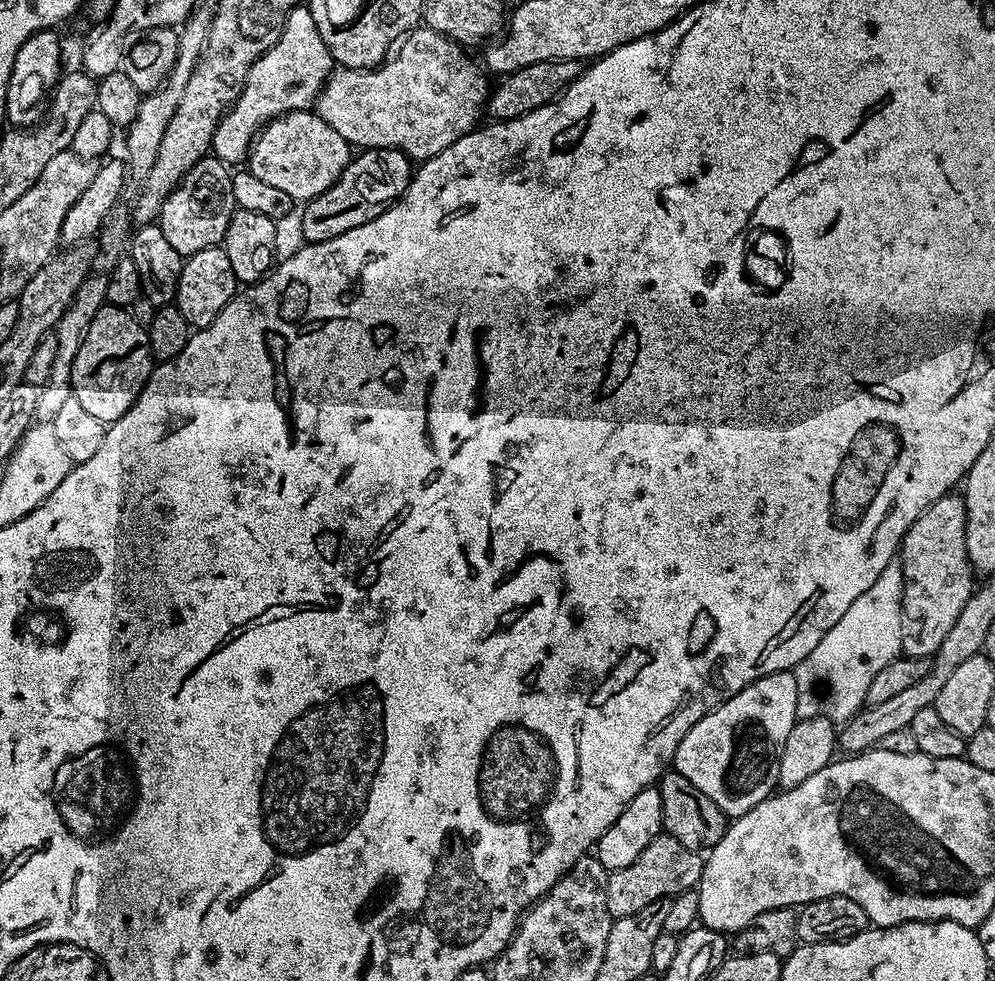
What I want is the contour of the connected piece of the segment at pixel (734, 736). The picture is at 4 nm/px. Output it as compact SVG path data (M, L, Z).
M795 671L775 672L758 678L717 708L707 712L678 742L675 771L681 772L706 798L711 798L724 815L746 814L758 802L773 795L782 758L782 746L798 719L798 686Z

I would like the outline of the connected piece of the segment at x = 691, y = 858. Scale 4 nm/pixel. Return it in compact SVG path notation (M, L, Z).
M662 834L638 854L630 866L622 866L622 870L614 870L608 874L606 882L606 906L613 920L626 918L630 914L638 914L645 906L659 900L668 900L679 892L696 888L702 878L705 857L699 852L690 850L690 846L682 846L678 838Z

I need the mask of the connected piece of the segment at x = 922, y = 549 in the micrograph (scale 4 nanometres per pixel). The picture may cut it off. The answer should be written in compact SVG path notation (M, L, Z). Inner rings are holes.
M963 495L938 498L910 526L898 553L904 575L900 647L905 656L935 656L938 646L950 634L962 606L974 591L972 563L966 554L966 506Z

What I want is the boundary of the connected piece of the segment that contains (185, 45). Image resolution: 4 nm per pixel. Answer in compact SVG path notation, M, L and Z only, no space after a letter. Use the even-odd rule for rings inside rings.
M198 6L192 11L192 15L184 21L179 29L178 58L174 62L167 80L157 92L147 93L141 99L138 114L134 118L134 122L128 125L126 129L126 135L128 135L126 163L129 173L133 177L148 176L150 168L154 166L154 160L158 158L158 148L162 146L162 136L166 134L166 128L170 126L170 120L174 118L178 104L182 102L182 90L186 90L186 82L190 82L190 74L194 74L194 66L198 62L198 58L204 55L204 43L212 25L212 14L213 9L211 7Z

